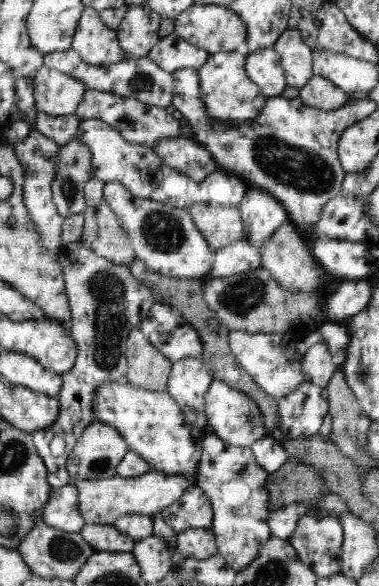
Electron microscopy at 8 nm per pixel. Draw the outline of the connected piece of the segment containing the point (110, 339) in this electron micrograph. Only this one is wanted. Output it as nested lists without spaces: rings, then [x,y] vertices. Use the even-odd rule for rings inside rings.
[[[73,242],[73,244],[63,248],[61,256],[61,264],[66,270],[66,287],[70,297],[72,315],[74,316],[69,328],[71,328],[71,337],[75,344],[75,362],[67,372],[62,374],[63,390],[59,398],[62,404],[61,419],[49,431],[39,431],[32,435],[33,446],[40,458],[43,459],[48,473],[49,492],[47,492],[47,500],[55,491],[71,482],[66,470],[66,461],[69,454],[90,424],[100,421],[98,420],[97,409],[98,392],[108,384],[127,382],[128,360],[126,347],[129,332],[135,326],[141,324],[143,317],[147,316],[150,308],[157,303],[151,289],[135,279],[128,268],[113,266],[103,258],[98,258],[82,242]]]

